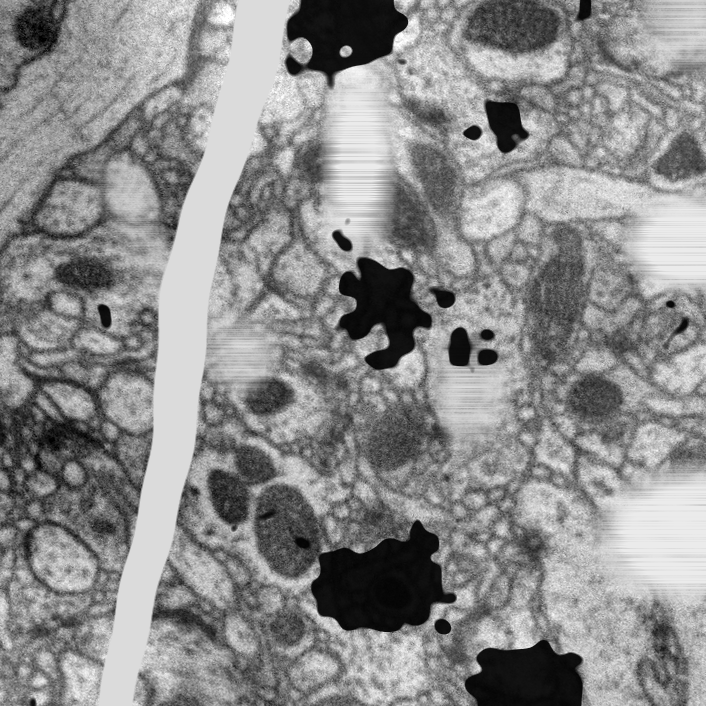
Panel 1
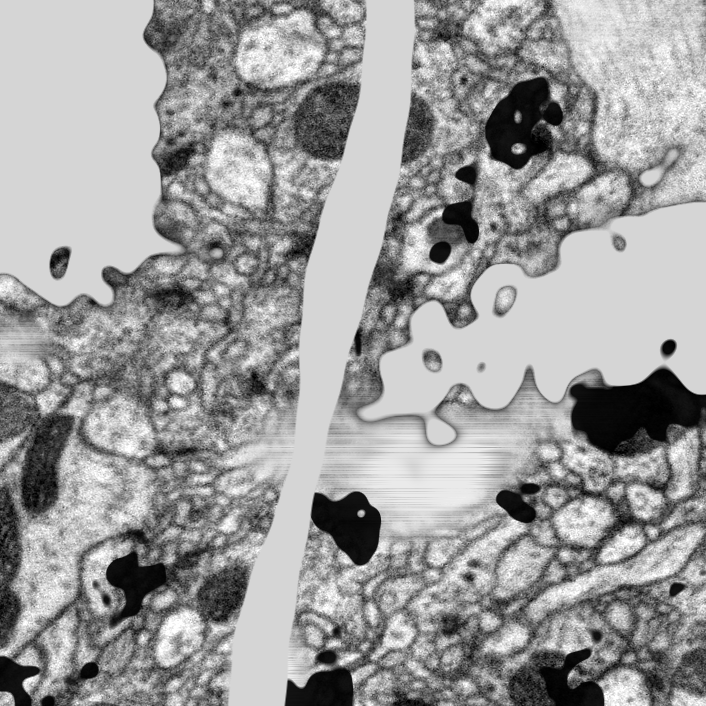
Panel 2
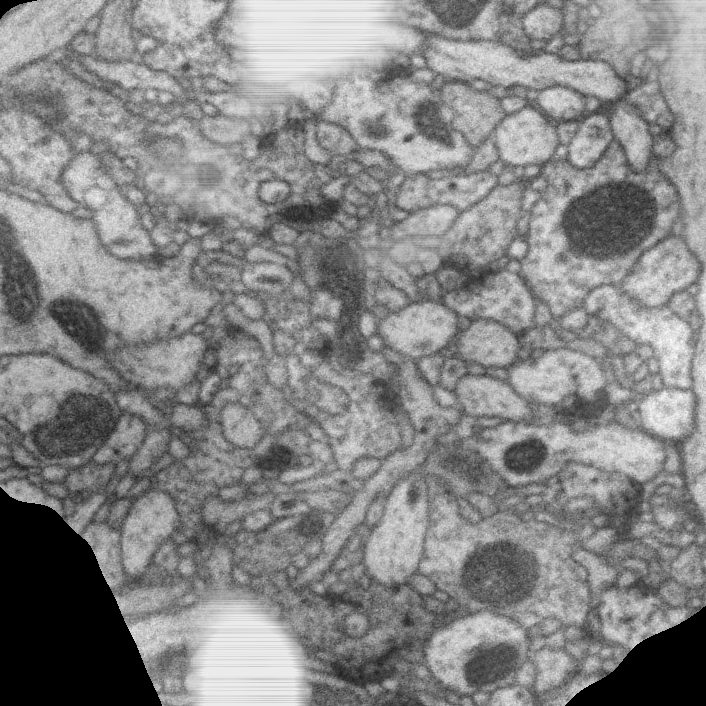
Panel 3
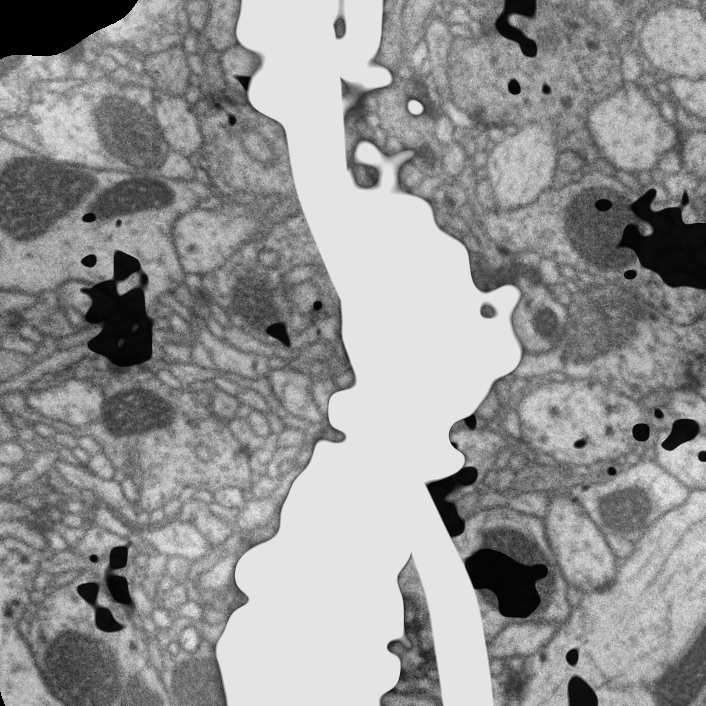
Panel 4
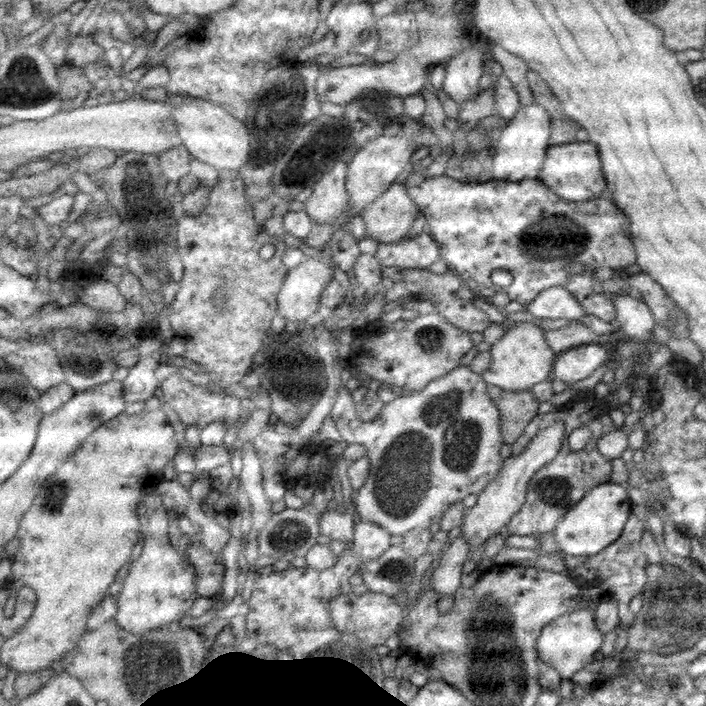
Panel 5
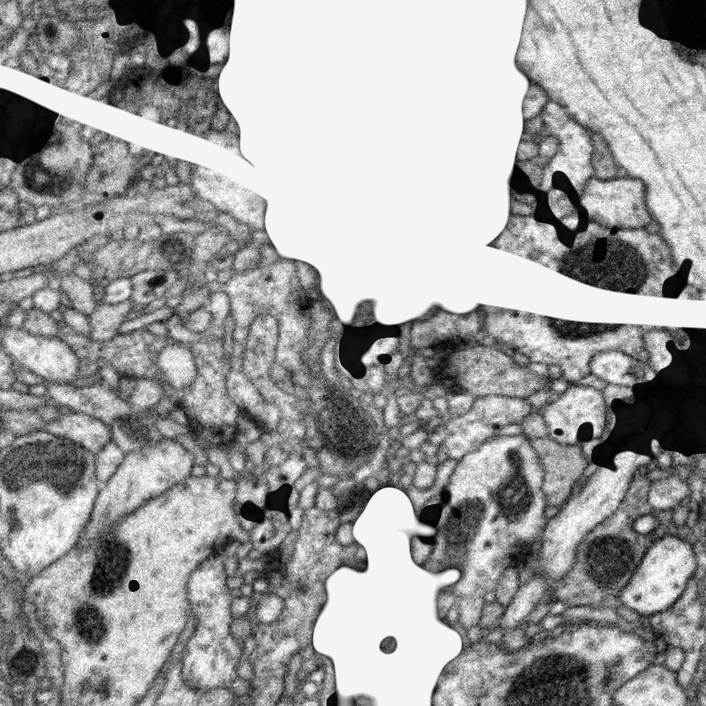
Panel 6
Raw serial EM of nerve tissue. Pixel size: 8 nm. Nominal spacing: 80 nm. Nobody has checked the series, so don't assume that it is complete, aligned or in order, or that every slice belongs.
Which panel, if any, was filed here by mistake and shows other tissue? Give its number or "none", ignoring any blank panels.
none

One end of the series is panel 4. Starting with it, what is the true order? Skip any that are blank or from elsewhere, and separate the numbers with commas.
4, 2, 3, 6, 5, 1

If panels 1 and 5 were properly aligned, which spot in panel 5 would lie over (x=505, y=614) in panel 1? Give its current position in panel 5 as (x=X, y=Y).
(x=170, y=551)

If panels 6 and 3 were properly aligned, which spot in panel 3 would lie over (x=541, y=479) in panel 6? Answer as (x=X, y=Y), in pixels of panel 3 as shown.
(x=457, y=108)

